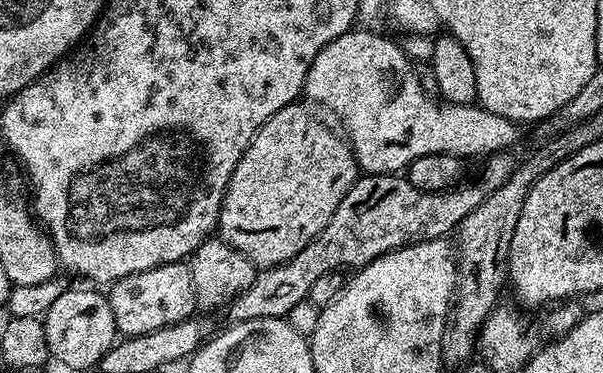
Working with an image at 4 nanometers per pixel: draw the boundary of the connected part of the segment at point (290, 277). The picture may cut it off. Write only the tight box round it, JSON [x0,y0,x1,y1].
[226,153,517,324]

